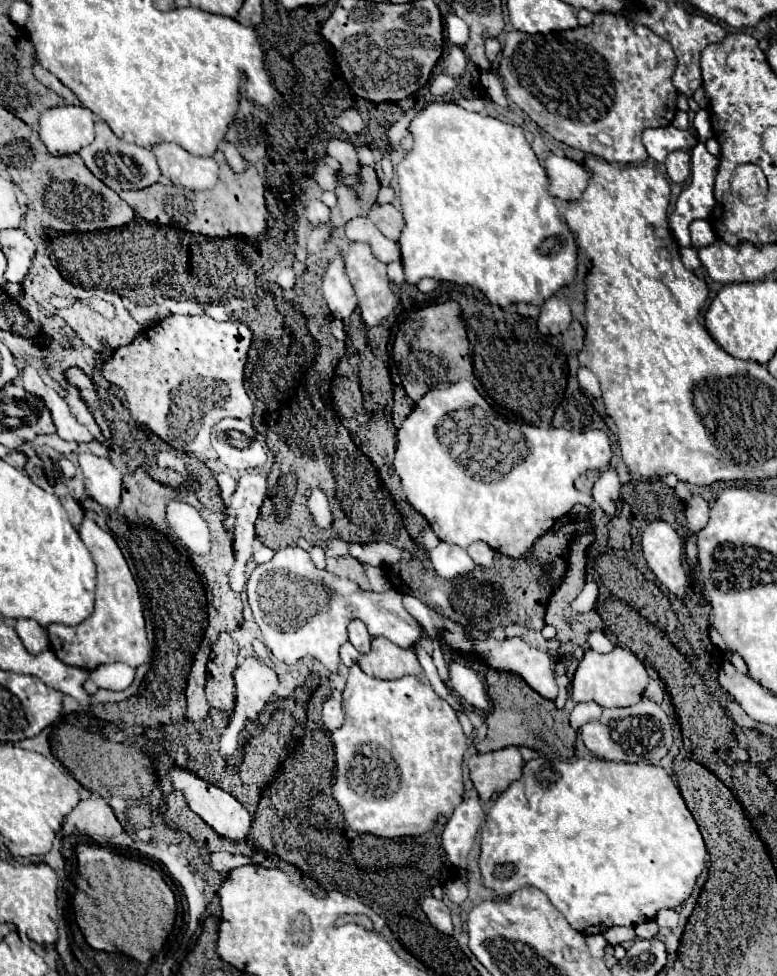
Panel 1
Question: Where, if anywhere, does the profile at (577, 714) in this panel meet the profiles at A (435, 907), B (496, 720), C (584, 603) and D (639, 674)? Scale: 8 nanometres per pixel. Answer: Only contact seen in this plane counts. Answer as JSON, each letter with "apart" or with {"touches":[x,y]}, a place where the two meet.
{"A":"apart","B":{"touches":[573,727]},"C":"apart","D":{"touches":[592,701]}}

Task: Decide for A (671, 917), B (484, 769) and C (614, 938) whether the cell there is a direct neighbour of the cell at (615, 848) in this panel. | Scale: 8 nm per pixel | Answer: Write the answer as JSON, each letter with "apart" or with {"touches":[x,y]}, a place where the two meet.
{"A":{"touches":[661,909]},"B":{"touches":[509,785]},"C":{"touches":[619,925]}}

